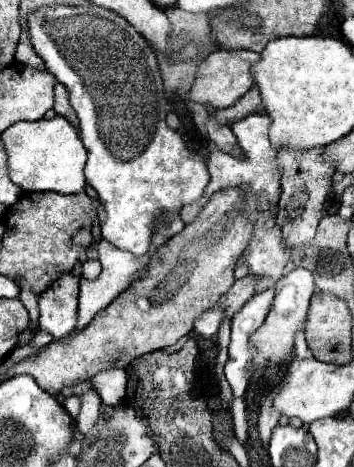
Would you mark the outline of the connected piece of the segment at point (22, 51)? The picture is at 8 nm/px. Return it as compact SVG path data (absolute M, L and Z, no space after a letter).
M22 23L22 35L20 35L20 43L16 49L16 61L24 63L24 65L32 65L32 45L28 43L28 33L26 33L26 23Z

